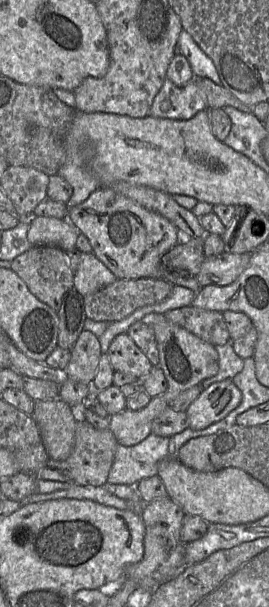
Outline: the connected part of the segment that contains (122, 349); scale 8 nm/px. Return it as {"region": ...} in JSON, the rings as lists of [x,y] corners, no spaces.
{"region":[[[127,333],[119,334],[112,340],[106,355],[115,371],[130,373],[140,380],[154,367]]]}

